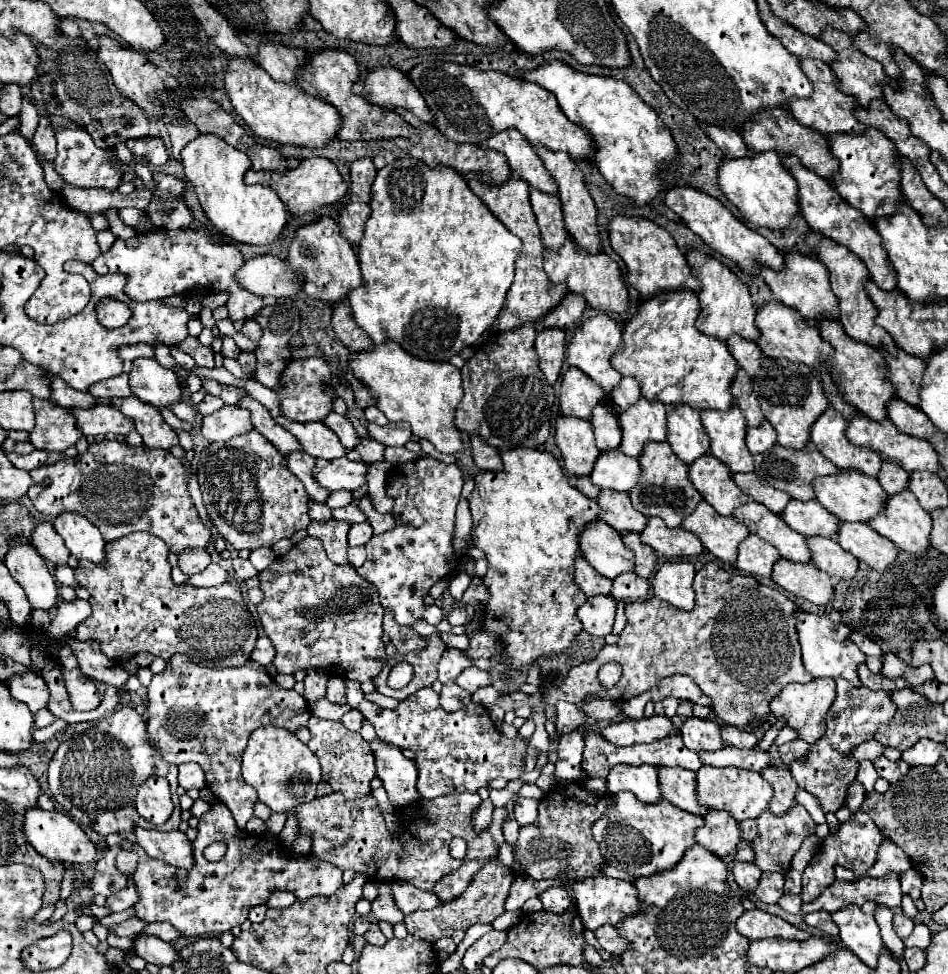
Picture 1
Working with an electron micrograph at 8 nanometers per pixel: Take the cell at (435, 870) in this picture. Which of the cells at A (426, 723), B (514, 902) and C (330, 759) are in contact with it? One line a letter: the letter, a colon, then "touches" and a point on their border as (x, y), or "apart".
A: touches (448, 794)
B: apart
C: touches (349, 798)

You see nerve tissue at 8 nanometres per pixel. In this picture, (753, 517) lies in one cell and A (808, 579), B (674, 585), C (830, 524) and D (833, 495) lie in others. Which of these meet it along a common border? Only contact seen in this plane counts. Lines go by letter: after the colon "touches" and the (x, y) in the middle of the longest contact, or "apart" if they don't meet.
A: touches (795, 560)
B: apart
C: touches (792, 528)
D: apart

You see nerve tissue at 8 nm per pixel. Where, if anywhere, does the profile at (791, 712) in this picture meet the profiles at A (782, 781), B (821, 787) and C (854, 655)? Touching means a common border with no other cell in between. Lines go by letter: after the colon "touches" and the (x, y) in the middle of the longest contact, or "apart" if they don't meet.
A: apart
B: touches (827, 712)
C: touches (825, 677)

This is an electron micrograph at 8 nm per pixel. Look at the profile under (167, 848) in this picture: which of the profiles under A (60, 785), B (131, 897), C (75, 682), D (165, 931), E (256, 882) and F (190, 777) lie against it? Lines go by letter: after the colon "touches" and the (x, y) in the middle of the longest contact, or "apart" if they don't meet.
A: touches (140, 826)
B: apart
C: apart
D: apart
E: touches (168, 863)
F: apart

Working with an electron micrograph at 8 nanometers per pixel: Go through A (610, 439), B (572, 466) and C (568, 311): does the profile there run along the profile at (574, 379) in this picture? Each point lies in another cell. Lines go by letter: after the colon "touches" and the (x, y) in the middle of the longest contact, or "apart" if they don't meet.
A: touches (592, 410)
B: touches (574, 416)
C: apart

